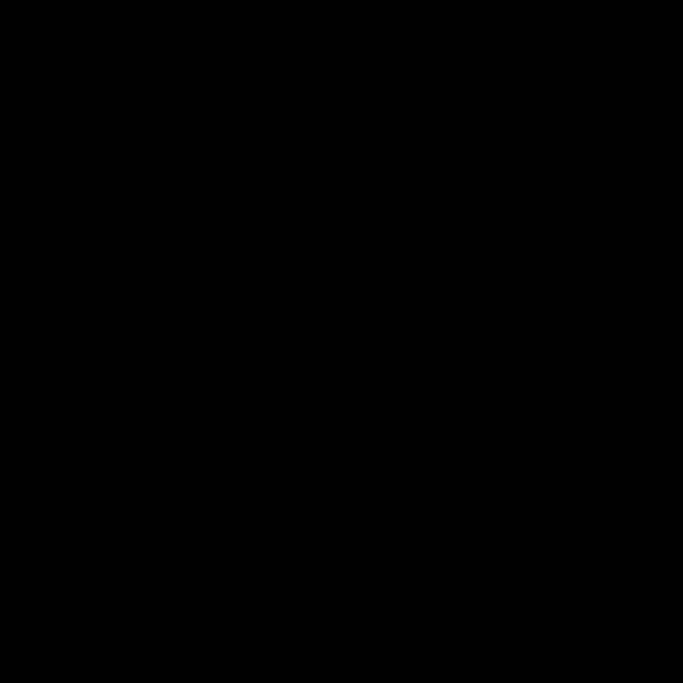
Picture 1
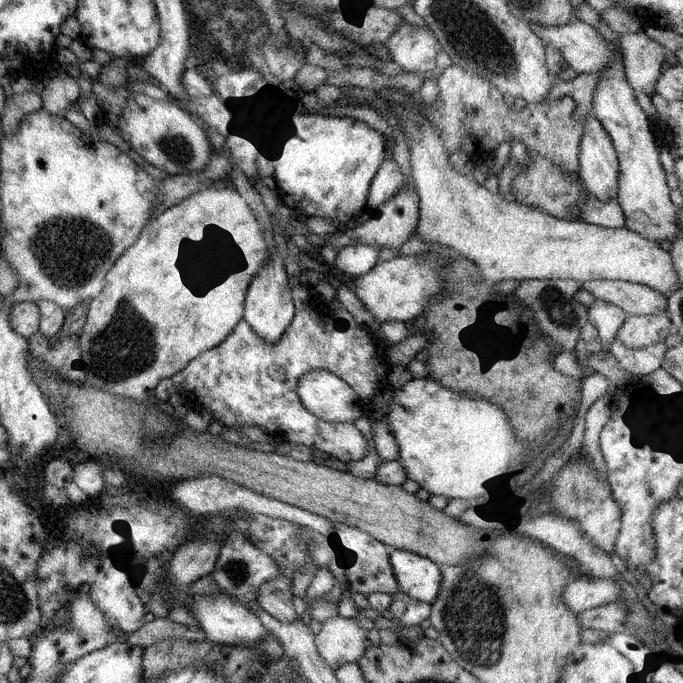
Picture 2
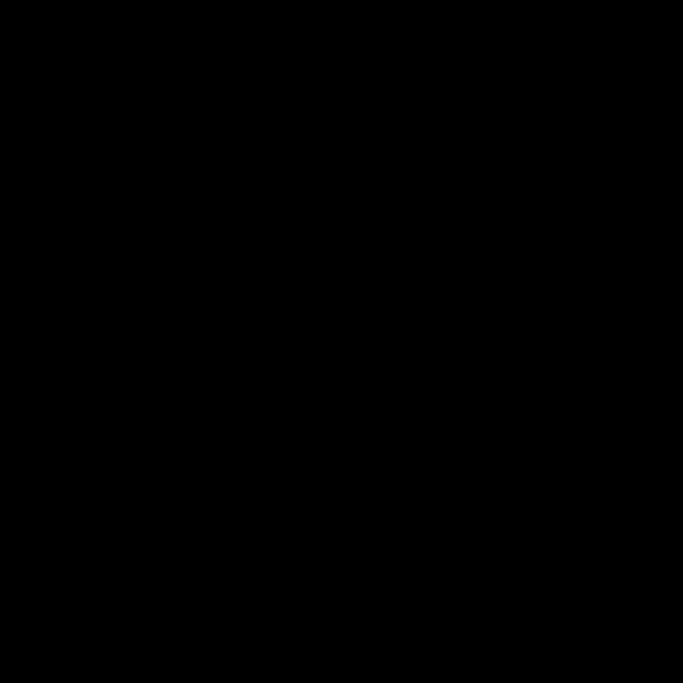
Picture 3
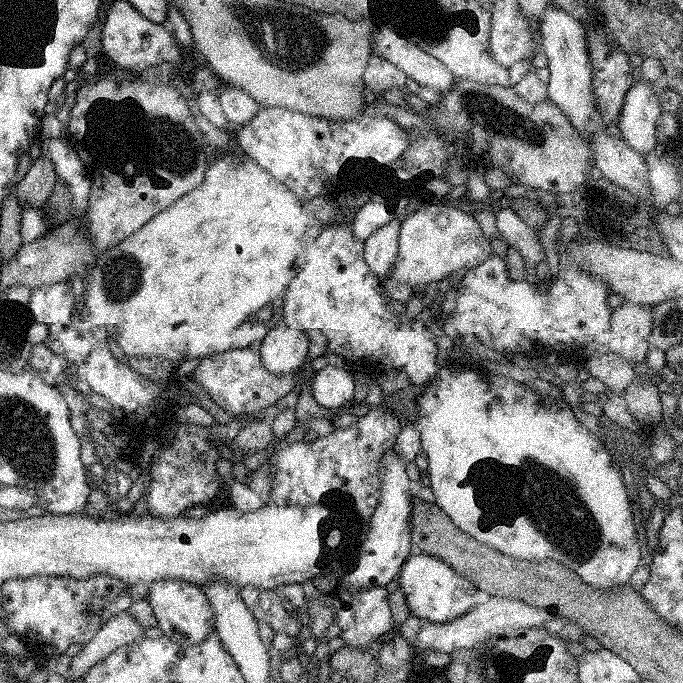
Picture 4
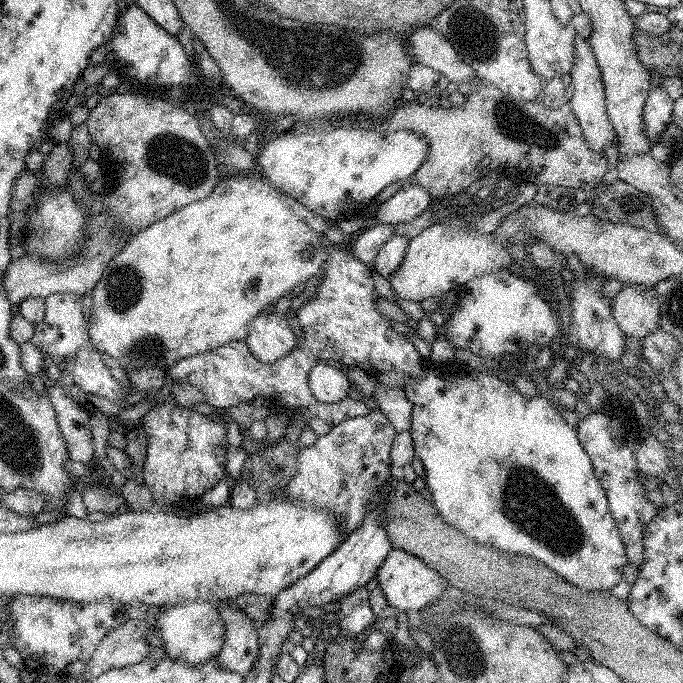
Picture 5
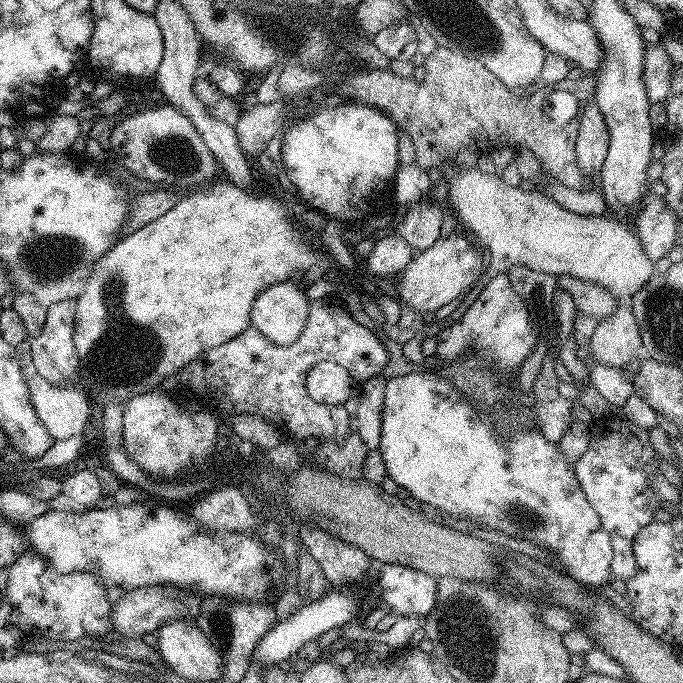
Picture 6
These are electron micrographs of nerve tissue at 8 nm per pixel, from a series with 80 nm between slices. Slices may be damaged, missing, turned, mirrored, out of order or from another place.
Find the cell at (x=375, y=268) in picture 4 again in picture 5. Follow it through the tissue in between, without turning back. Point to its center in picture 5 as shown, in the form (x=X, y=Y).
(x=392, y=255)

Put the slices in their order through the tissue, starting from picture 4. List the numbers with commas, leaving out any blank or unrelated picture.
4, 5, 6, 2

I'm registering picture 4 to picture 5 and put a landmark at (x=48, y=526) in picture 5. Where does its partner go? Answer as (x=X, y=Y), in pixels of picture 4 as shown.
(x=53, y=516)

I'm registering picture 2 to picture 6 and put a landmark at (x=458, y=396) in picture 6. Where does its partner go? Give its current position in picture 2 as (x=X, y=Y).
(x=480, y=394)

